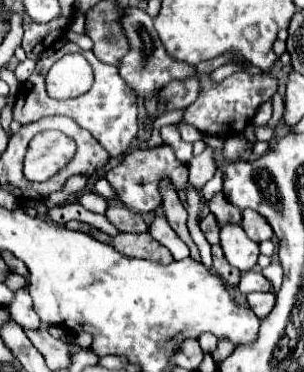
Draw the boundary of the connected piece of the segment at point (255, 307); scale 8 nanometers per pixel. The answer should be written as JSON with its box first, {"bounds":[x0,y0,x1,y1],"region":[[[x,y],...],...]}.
{"bounds":[248,293,276,319],"region":[[[250,293],[248,295],[248,305],[260,319],[264,319],[272,311],[274,301],[276,301],[274,293]]]}

